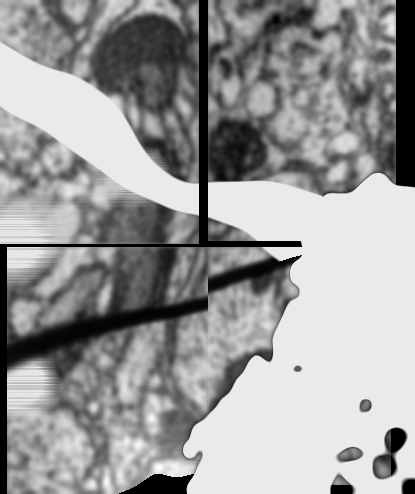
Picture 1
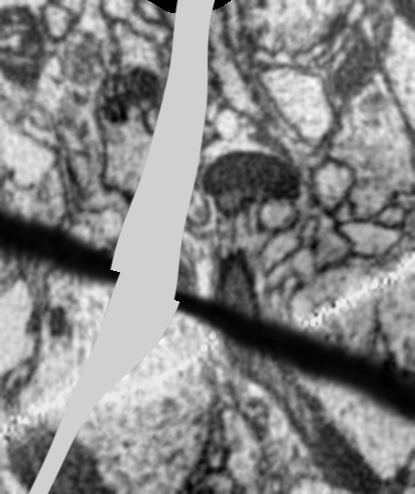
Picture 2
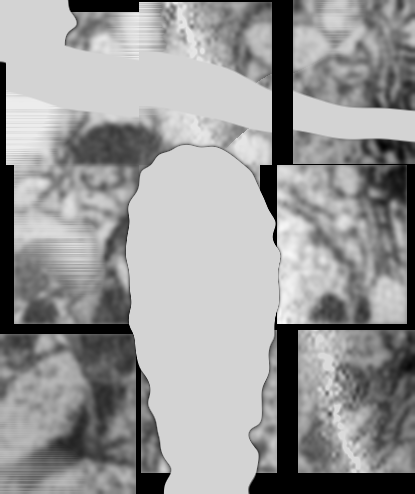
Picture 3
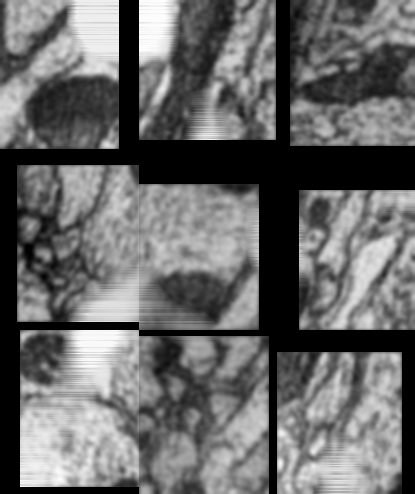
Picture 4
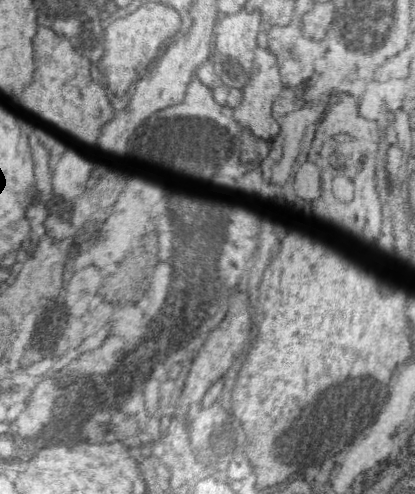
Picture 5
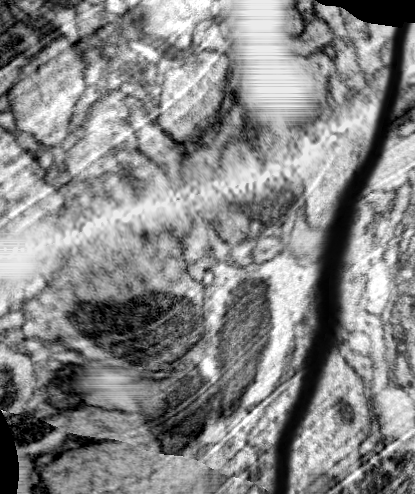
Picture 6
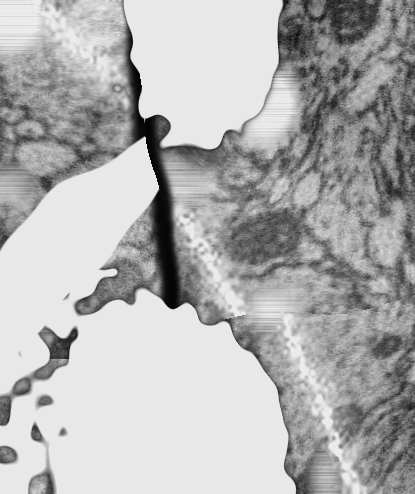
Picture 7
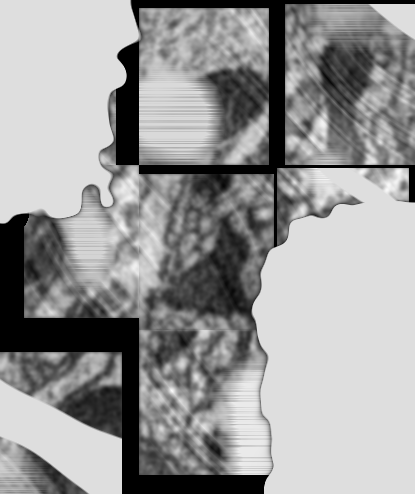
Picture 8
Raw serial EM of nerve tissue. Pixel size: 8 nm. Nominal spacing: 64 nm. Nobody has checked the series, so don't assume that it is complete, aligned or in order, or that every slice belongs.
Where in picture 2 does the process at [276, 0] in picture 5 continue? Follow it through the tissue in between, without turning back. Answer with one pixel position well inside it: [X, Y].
[117, 5]

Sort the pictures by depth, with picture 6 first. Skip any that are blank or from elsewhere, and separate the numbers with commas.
6, 3, 2, 7, 1, 5, 4, 8

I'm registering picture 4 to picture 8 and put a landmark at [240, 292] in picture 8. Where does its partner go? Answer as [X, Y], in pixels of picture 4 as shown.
[400, 85]

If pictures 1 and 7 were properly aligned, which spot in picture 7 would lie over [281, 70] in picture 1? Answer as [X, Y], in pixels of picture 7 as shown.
[328, 149]

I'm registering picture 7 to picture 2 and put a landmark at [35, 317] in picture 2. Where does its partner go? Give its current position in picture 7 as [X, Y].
[413, 348]

